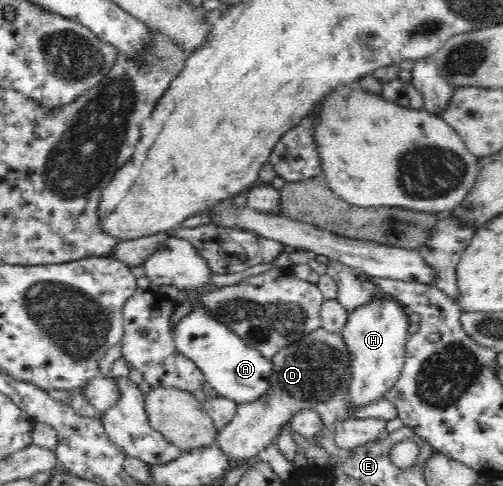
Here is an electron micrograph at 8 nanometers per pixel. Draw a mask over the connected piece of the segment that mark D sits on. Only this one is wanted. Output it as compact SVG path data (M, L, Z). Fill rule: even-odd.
M322 328L309 333L302 339L281 349L272 357L270 387L255 401L237 405L235 415L217 436L221 450L235 464L259 457L275 443L281 427L289 424L291 418L304 409L315 410L321 416L324 428L319 444L331 454L334 461L341 463L344 452L337 446L335 426L338 415L345 411L349 389L353 385L353 358L347 350L342 333L330 333Z

